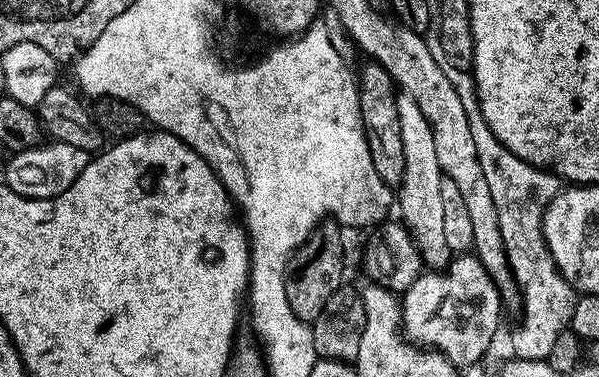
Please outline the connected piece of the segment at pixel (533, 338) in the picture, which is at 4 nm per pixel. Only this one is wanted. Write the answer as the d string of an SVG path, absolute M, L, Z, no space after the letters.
M435 33L427 36L430 57L438 61L438 69L450 77L450 85L458 89L458 97L462 97L462 109L466 109L466 117L470 121L470 137L474 137L474 149L478 153L478 165L486 185L490 185L490 197L494 197L494 209L498 209L498 229L502 229L502 245L506 245L506 257L516 278L519 306L524 306L520 315L520 328L512 335L511 354L526 361L547 361L550 349L554 349L554 341L563 331L569 330L577 292L560 276L556 262L552 259L550 249L544 240L544 210L550 201L562 190L562 183L551 171L543 171L541 167L522 161L522 157L514 157L510 149L490 133L490 127L480 112L480 103L476 99L474 80L468 71L459 71L450 65L446 53L442 53L442 45Z

